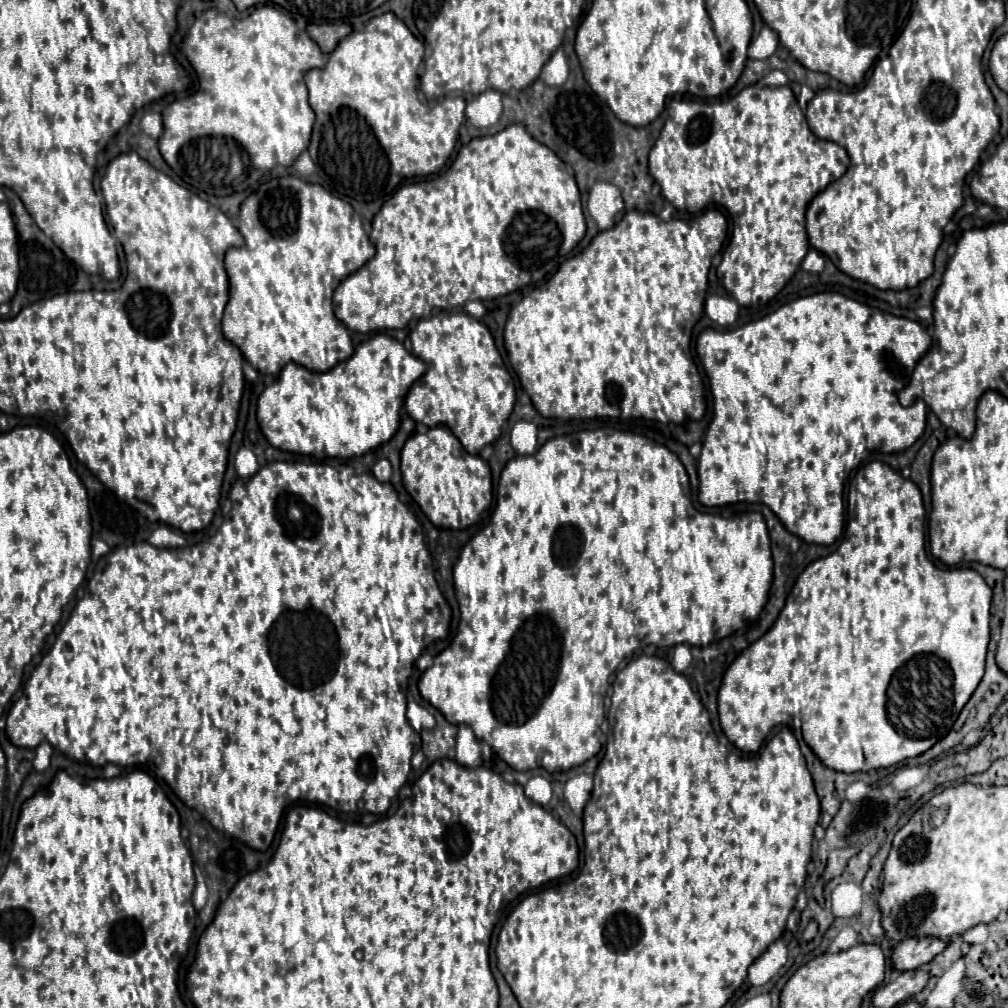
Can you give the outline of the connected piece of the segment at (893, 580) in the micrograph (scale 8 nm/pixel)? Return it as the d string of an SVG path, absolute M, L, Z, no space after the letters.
M870 462L856 470L850 482L848 496L848 522L846 532L842 536L840 548L828 554L826 558L814 560L804 572L798 576L792 586L784 608L780 610L772 628L752 642L742 654L732 662L732 666L724 672L720 690L718 690L718 712L720 726L728 740L736 744L742 752L758 752L766 734L770 734L780 724L802 724L802 736L806 744L814 750L814 754L822 760L824 766L834 768L838 772L868 772L872 768L888 768L898 764L900 760L918 756L932 748L940 738L944 738L952 724L956 722L960 710L970 700L972 692L980 684L984 676L984 660L990 641L990 598L992 590L986 580L972 568L938 568L924 550L924 504L918 486L902 478L900 472L892 470L884 462Z

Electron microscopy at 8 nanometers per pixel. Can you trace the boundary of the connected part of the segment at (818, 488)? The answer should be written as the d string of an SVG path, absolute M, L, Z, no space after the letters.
M818 292L818 294L798 298L794 302L784 304L782 308L778 308L774 314L770 314L766 318L748 322L748 324L732 328L732 330L706 328L704 332L700 332L700 336L696 338L696 354L710 380L714 416L712 416L712 422L704 436L702 452L698 458L698 480L700 480L698 500L704 506L724 506L724 504L734 504L734 502L764 502L792 534L804 538L806 542L814 542L814 544L834 544L841 538L845 526L845 506L844 500L842 500L844 478L848 478L850 472L858 464L862 464L872 450L878 450L880 446L882 446L882 452L906 450L924 432L926 404L916 400L912 406L904 408L898 402L896 392L902 390L910 382L910 374L912 374L916 362L926 354L930 344L932 344L932 338L920 322L870 308L870 306L860 304L852 298L846 298L844 294L838 294L838 292Z

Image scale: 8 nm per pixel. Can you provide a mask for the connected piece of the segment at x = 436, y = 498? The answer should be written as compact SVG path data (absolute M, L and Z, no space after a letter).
M446 426L414 434L402 448L402 482L432 524L442 528L468 528L480 522L492 508L492 476L480 456L464 454L460 440Z

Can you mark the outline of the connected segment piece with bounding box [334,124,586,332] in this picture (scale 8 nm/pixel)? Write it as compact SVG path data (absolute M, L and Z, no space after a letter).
M510 124L508 128L504 128L502 132L494 136L472 138L468 144L460 148L454 162L448 166L444 174L434 176L434 178L424 178L414 184L404 184L392 194L390 200L386 200L386 204L382 204L382 208L376 212L372 220L372 232L370 232L370 240L376 246L376 254L354 274L346 276L340 282L340 286L334 290L334 312L336 312L336 318L344 322L350 330L378 332L378 330L404 328L412 318L430 314L432 308L454 308L454 306L462 306L466 300L492 300L498 296L506 296L530 282L538 282L554 274L554 270L558 268L558 262L580 242L584 232L586 232L586 222L582 214L580 192L568 166L548 146L536 142L526 132L524 124Z

